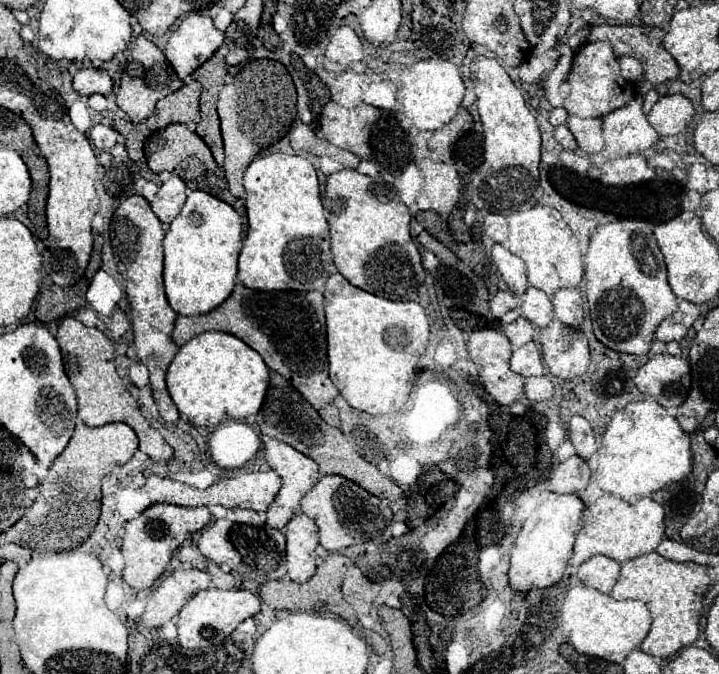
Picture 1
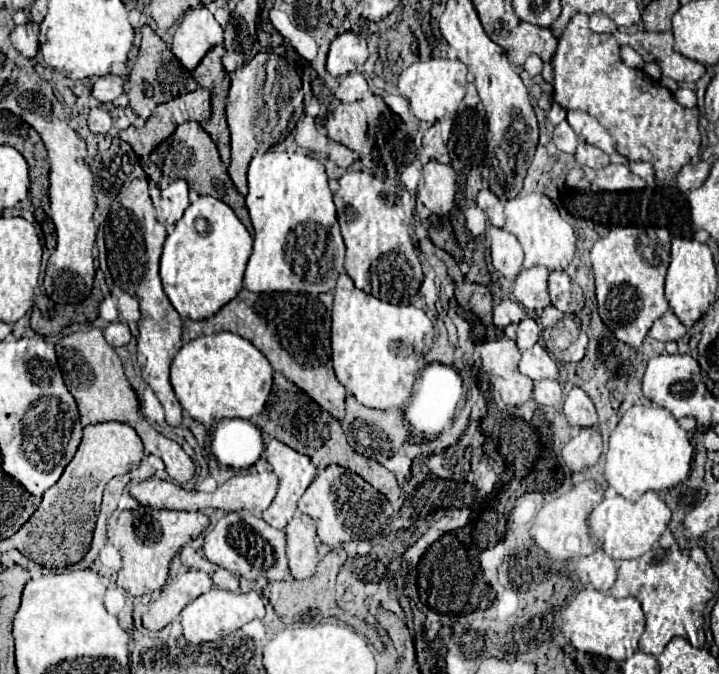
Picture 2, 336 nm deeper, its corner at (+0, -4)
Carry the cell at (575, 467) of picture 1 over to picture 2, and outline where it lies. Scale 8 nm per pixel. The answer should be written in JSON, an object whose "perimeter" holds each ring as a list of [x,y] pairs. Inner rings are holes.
{"perimeter":[[[583,428],[579,430],[577,436],[573,436],[563,446],[561,456],[565,464],[569,466],[569,470],[575,474],[597,464],[601,450],[603,450],[603,442],[601,442],[601,434],[597,432],[597,428]]]}

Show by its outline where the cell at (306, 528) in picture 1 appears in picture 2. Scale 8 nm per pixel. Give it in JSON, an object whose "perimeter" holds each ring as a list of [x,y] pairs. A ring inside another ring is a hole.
{"perimeter":[[[297,514],[287,526],[287,560],[289,560],[289,570],[295,580],[303,580],[313,576],[319,564],[317,556],[317,546],[315,546],[315,526],[309,516]]]}

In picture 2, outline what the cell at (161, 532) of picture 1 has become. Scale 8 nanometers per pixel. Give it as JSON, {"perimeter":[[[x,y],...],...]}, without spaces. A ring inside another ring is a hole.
{"perimeter":[[[141,506],[137,510],[115,510],[107,520],[107,536],[113,546],[119,546],[123,568],[117,584],[133,596],[143,596],[159,590],[169,574],[169,564],[181,546],[193,542],[205,528],[209,518],[203,512],[175,512]]]}

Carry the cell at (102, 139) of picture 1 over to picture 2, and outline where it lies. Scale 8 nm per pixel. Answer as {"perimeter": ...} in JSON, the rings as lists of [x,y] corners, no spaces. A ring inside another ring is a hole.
{"perimeter":[[[91,108],[91,114],[87,118],[87,124],[89,124],[89,130],[93,134],[101,134],[105,136],[109,132],[109,128],[113,126],[113,120],[109,116],[107,110],[101,110],[101,108]]]}

